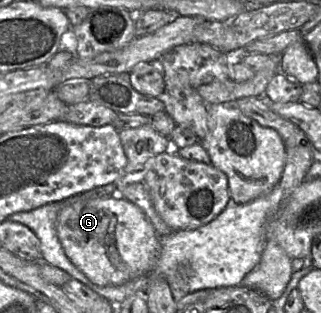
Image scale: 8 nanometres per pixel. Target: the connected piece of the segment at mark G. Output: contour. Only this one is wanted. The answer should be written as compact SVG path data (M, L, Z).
M82 194L67 198L56 220L58 239L70 261L98 286L115 286L135 278L151 275L160 257L160 237L145 213L129 200L116 195L87 199Z

